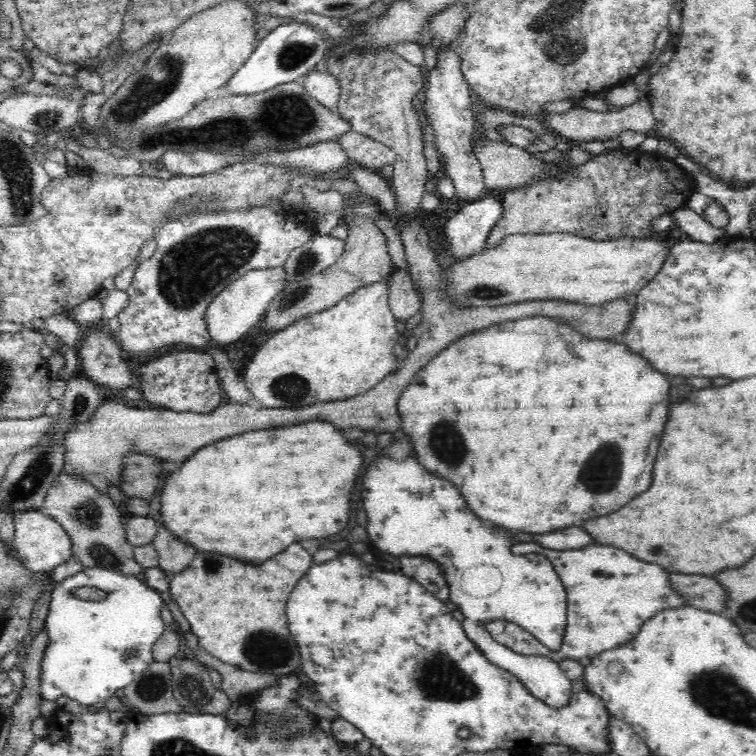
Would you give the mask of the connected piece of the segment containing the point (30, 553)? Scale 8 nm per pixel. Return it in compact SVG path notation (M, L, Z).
M40 510L18 511L13 515L13 548L22 559L26 569L34 572L50 573L60 564L72 558L73 550L70 537L64 527Z

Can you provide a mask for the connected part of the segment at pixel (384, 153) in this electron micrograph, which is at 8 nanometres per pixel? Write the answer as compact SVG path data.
M356 131L345 132L338 143L346 151L348 162L358 166L375 169L396 162L394 149Z

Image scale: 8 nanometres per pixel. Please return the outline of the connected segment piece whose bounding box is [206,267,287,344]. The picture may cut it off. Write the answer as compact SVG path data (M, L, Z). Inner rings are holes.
M283 267L264 270L250 270L237 278L219 293L206 310L206 325L211 340L218 344L230 344L242 338L252 326L259 323L266 314L266 308L286 286L286 273Z

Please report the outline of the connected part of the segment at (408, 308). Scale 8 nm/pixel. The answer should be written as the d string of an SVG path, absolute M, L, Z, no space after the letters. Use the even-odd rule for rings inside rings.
M394 268L393 272L386 278L390 283L389 304L396 320L406 323L421 309L421 298L416 288L413 287L413 280L407 271Z

